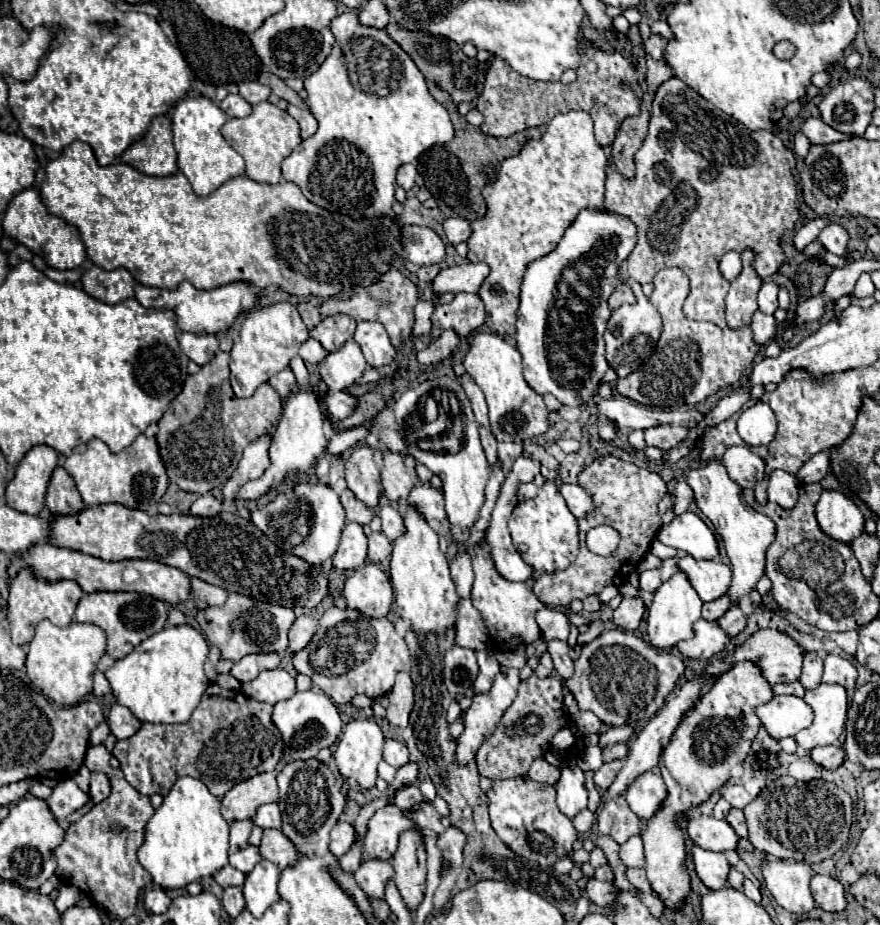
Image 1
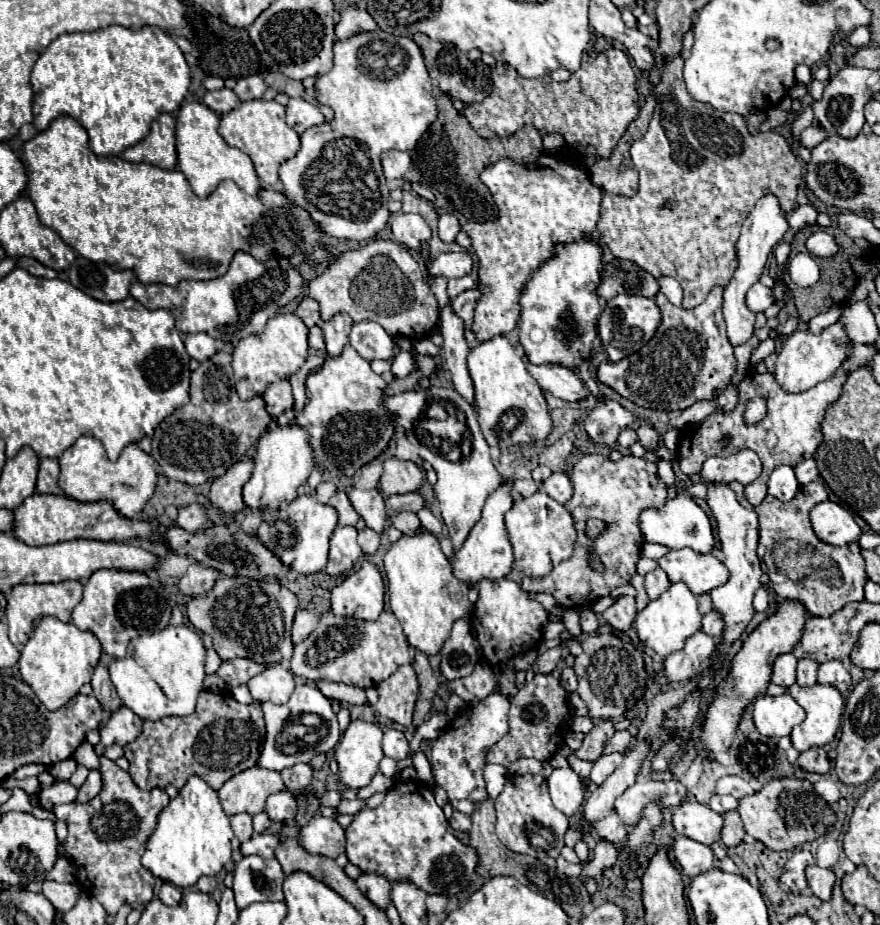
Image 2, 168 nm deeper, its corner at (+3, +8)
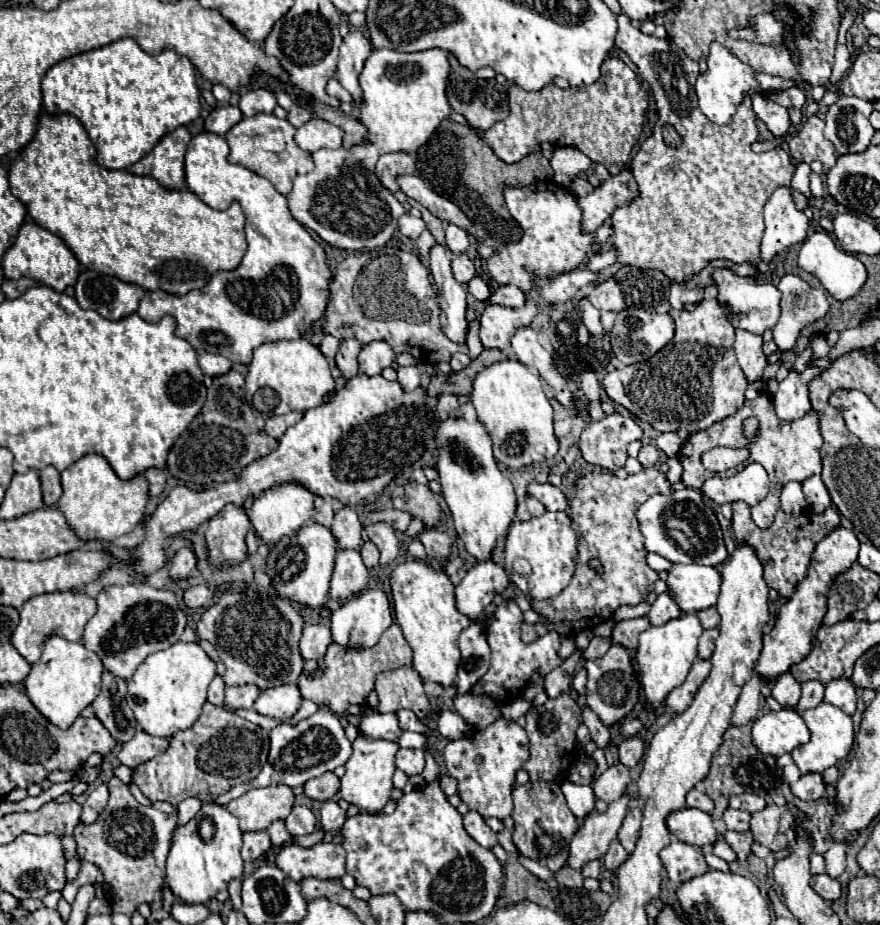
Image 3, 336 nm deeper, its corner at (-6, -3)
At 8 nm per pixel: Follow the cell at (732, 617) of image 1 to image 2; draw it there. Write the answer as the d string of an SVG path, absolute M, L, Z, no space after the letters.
M710 611L708 615L704 615L702 629L704 629L704 633L708 633L712 637L720 635L724 631L724 619L722 619L722 615L718 611Z

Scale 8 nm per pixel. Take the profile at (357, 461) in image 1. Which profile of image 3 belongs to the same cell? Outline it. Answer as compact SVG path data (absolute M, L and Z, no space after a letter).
M379 522L379 524L371 524L365 526L365 532L369 536L369 540L379 548L381 558L379 558L379 566L387 566L391 564L397 554L399 554L399 540L393 532L393 528L389 528L389 524Z

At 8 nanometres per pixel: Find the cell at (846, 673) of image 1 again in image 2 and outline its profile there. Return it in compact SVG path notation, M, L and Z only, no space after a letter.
M826 661L826 663L820 663L818 683L832 685L844 693L850 689L852 677L850 677L850 671L842 665L842 661Z

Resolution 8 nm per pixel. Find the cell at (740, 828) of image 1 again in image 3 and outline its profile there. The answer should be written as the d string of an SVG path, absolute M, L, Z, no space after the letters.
M725 832L723 838L735 850L739 862L743 862L749 856L751 844L753 844L753 834L751 832Z

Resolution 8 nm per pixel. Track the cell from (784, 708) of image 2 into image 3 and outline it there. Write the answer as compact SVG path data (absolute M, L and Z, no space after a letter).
M781 708L779 712L767 712L753 722L753 744L759 752L781 756L809 740L809 728L803 718L791 710Z

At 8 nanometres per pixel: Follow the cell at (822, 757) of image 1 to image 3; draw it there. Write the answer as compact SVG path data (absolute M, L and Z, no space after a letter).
M803 774L795 784L791 784L791 794L799 800L817 800L825 796L825 784L819 774Z

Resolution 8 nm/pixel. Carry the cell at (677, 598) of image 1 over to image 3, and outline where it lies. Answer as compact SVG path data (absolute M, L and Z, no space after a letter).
M683 614L677 620L671 620L663 626L651 626L639 636L639 648L637 648L637 666L641 674L641 688L645 696L645 706L649 710L657 710L665 704L665 698L669 692L677 686L681 686L691 670L693 660L697 658L697 642L703 634L701 622L695 614Z

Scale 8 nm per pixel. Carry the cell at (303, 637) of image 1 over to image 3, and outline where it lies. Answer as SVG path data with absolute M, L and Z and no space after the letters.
M305 626L303 636L299 642L301 656L305 660L321 660L327 652L327 646L331 644L331 632L327 626Z

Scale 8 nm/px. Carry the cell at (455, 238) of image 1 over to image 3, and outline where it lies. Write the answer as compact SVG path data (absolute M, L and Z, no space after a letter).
M447 224L445 228L445 238L447 238L447 248L453 254L463 254L469 248L469 236L463 228L455 226L455 224Z

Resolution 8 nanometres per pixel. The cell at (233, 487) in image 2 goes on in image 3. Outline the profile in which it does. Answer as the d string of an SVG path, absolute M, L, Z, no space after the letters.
M227 504L215 518L205 526L207 542L207 562L213 568L225 568L231 562L243 562L247 558L245 534L249 530L249 520L243 508Z

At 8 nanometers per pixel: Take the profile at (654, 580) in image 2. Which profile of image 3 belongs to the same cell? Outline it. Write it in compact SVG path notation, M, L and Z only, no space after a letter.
M669 592L659 594L659 598L651 606L649 622L653 626L663 626L663 624L667 624L669 620L675 620L675 618L681 618L681 610L679 610L677 602L669 596Z

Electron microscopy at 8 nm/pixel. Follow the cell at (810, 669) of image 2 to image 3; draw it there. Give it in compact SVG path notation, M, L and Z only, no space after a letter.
M809 680L809 682L801 684L801 700L797 704L797 712L803 712L807 708L815 708L817 704L821 704L823 690L825 690L825 686L817 680Z

